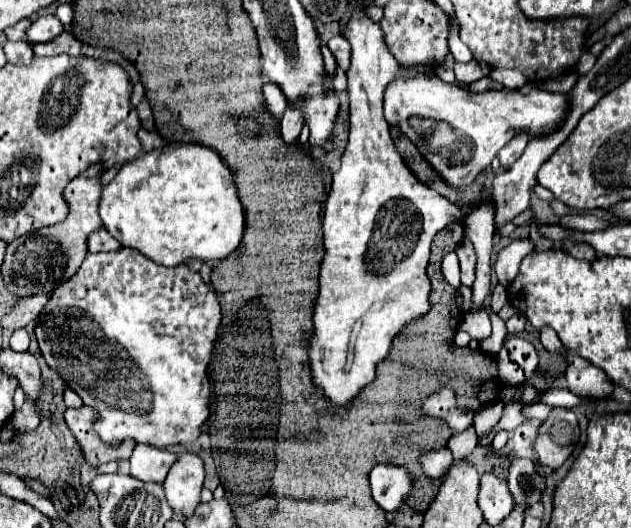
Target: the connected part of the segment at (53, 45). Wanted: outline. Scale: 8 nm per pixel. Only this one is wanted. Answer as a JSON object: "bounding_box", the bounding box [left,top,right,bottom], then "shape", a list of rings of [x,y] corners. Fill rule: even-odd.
{"bounding_box":[32,30,82,56],"shape":[[[68,30],[58,34],[54,40],[48,42],[38,42],[32,46],[36,56],[58,56],[58,54],[70,54],[70,56],[80,56],[82,54],[82,44],[76,40]]]}

